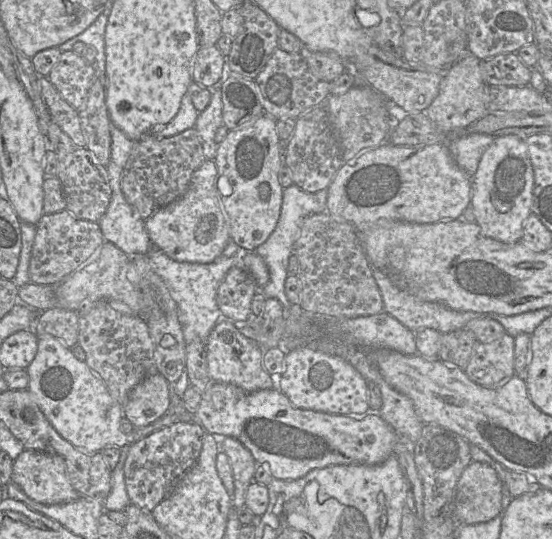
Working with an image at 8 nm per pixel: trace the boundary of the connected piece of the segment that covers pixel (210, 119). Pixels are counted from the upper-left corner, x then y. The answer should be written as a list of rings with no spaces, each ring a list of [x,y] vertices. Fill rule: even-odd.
[[[222,80],[216,85],[207,88],[211,91],[211,99],[208,106],[199,112],[194,128],[202,139],[205,157],[207,160],[214,160],[218,149],[215,134],[218,128],[223,125],[223,105],[221,99]]]

